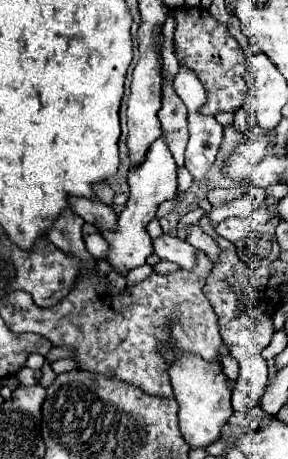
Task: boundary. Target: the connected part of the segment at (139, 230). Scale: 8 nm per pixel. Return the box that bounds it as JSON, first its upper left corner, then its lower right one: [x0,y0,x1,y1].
[102,136,176,274]

